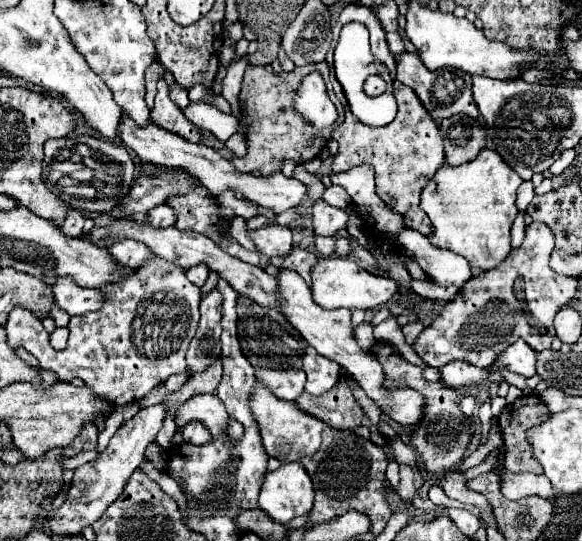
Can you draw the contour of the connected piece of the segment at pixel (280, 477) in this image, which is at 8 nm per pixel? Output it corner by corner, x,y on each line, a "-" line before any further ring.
283,463
277,471
267,473
259,493
259,509
275,523
287,523
313,509
313,485
299,463

